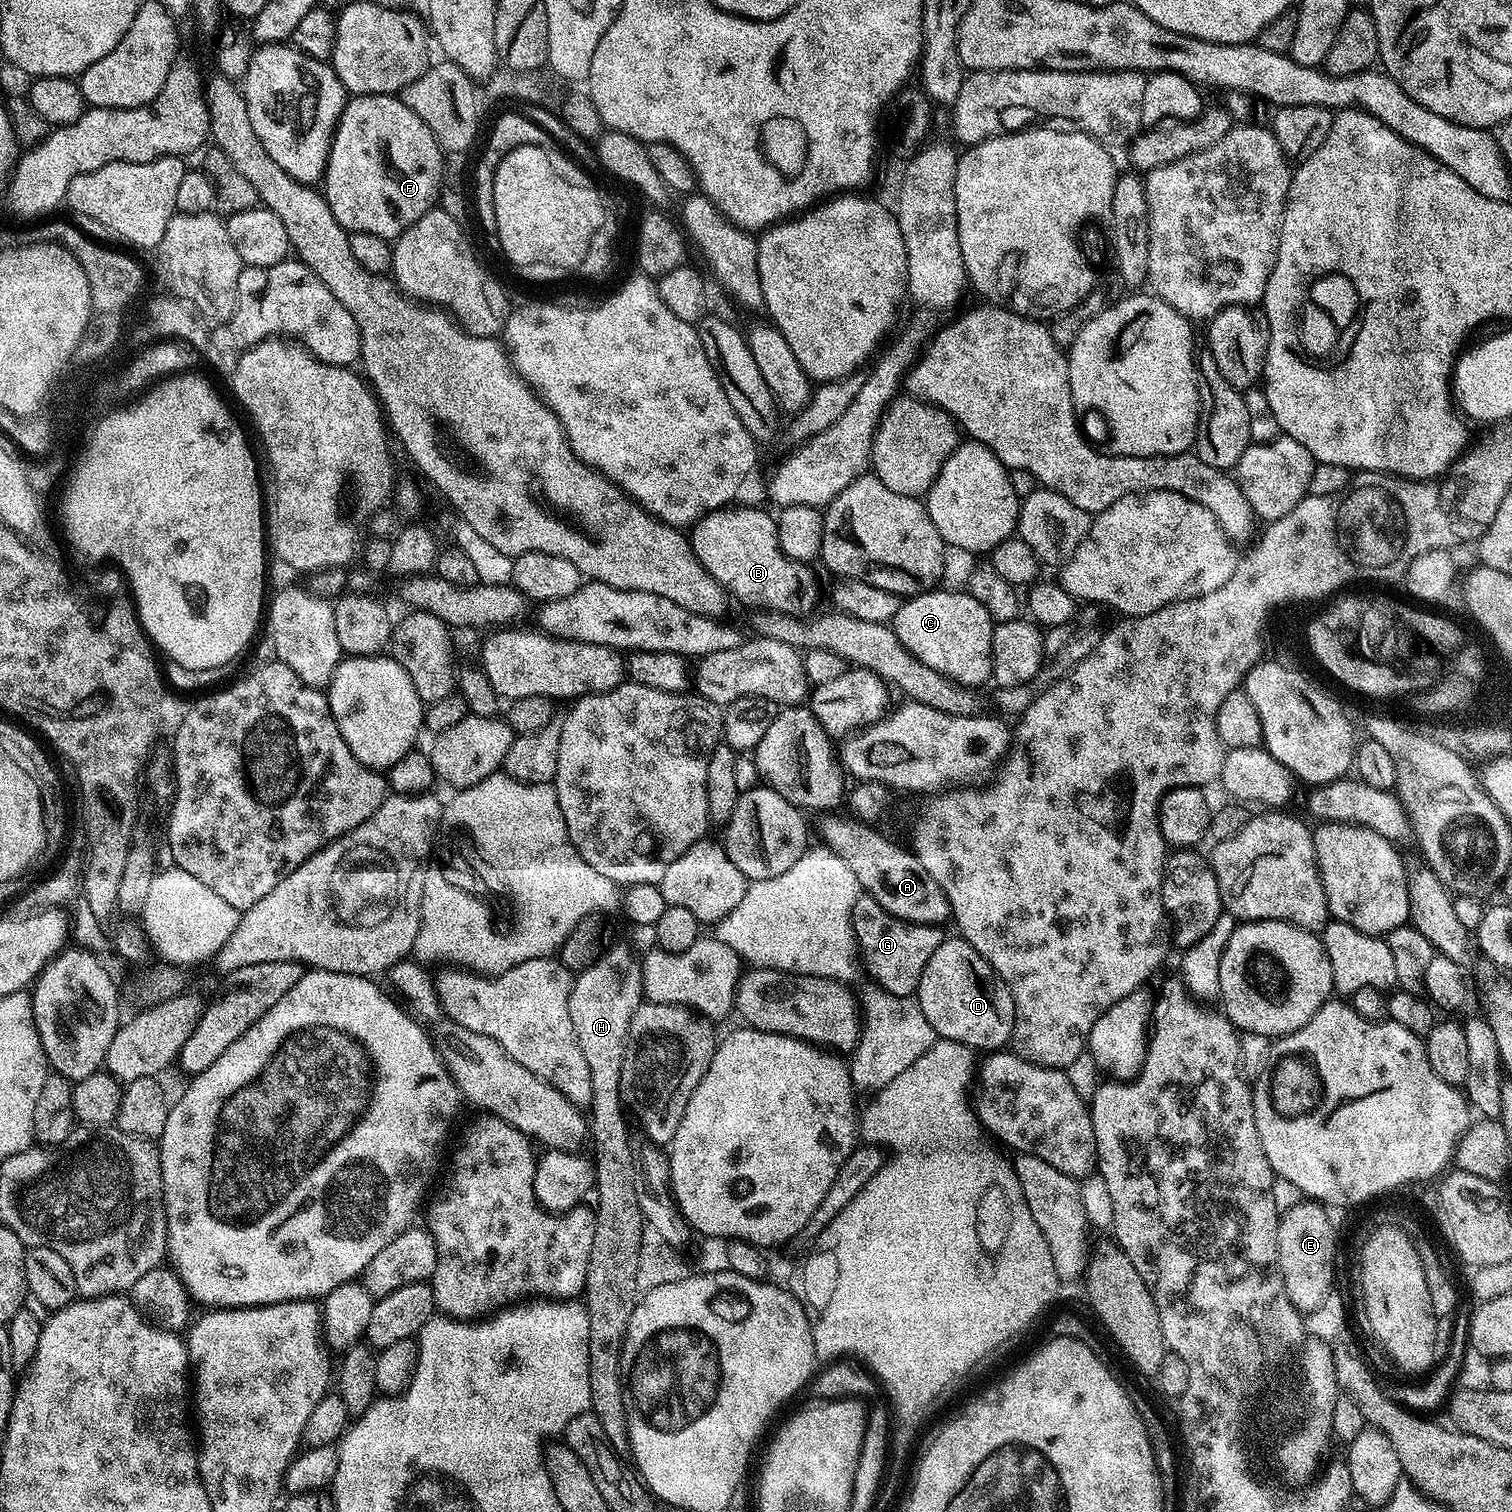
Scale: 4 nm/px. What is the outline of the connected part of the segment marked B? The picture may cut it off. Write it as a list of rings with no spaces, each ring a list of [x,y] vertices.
[[[736,507],[720,508],[691,525],[692,552],[698,562],[702,562],[702,566],[724,587],[729,597],[736,599],[737,596],[742,603],[750,604],[751,609],[769,608],[795,616],[811,613],[816,598],[816,580],[811,572],[813,569],[809,565],[796,563],[780,549],[776,529],[777,517],[773,513],[771,516],[770,513],[763,512],[760,508]]]

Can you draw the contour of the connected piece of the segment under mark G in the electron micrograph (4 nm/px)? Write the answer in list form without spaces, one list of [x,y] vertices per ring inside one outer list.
[[[862,894],[854,902],[852,911],[852,929],[856,935],[856,947],[862,968],[872,975],[871,983],[875,987],[895,996],[911,996],[915,993],[922,970],[926,970],[926,962],[930,962],[930,954],[938,950],[945,940],[943,927],[935,924],[911,924],[905,920],[894,918],[874,898]]]

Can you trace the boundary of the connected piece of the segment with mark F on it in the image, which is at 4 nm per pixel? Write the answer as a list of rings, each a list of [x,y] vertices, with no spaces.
[[[399,95],[352,96],[345,103],[340,120],[337,121],[336,129],[332,133],[332,148],[328,151],[328,164],[324,167],[324,175],[322,177],[324,201],[330,206],[330,210],[334,214],[336,221],[348,233],[378,234],[378,238],[386,238],[389,242],[392,242],[395,241],[396,237],[401,236],[410,226],[414,226],[414,222],[418,222],[418,218],[422,218],[432,211],[440,195],[440,182],[444,178],[445,167],[445,153],[442,151],[440,143],[434,138],[434,134],[430,134],[430,126],[426,126],[426,122],[422,122],[422,118],[418,118],[418,114],[414,114],[414,110],[410,110],[410,106],[402,103]]]

